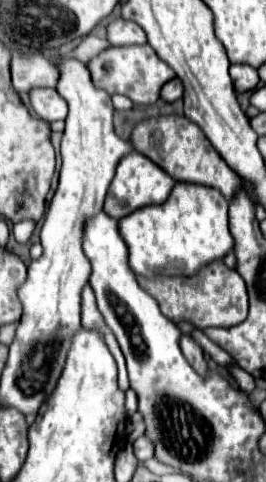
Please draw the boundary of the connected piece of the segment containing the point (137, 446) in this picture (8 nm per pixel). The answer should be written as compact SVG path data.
M138 437L134 441L134 453L138 457L138 461L146 461L154 455L154 449L152 449L152 443L146 439L146 437Z

